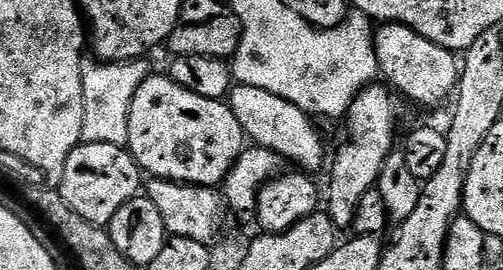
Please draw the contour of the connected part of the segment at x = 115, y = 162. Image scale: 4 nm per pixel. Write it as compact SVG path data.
M82 142L67 156L67 168L63 168L63 180L59 189L63 200L91 224L108 227L111 216L127 204L127 200L138 197L143 190L143 171L128 149L115 144L91 144Z

